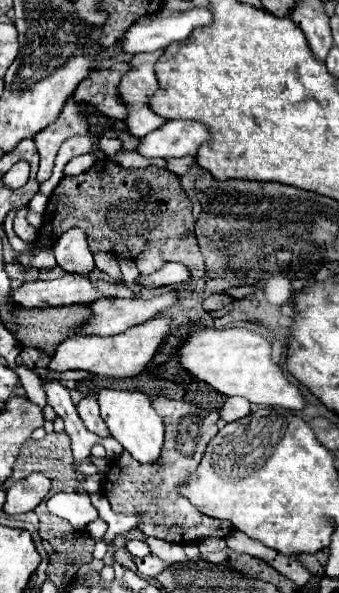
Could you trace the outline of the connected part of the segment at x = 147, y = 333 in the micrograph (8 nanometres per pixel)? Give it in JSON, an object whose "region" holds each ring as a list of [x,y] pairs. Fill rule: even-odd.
{"region":[[[159,317],[159,319],[149,319],[147,323],[135,325],[119,335],[111,337],[87,337],[87,335],[75,335],[65,339],[55,355],[49,361],[49,371],[67,371],[67,369],[81,369],[89,371],[91,375],[99,377],[109,377],[109,379],[125,379],[125,377],[135,377],[139,375],[145,365],[151,361],[167,333],[171,331],[171,319],[169,317]]]}

